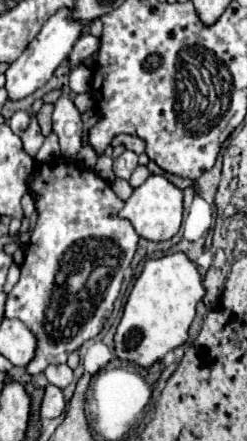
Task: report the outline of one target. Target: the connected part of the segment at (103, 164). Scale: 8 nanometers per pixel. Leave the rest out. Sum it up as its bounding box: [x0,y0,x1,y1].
[95,155,115,183]

